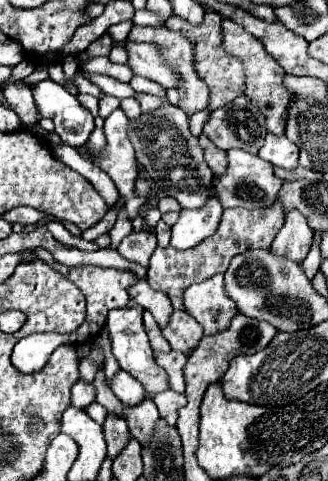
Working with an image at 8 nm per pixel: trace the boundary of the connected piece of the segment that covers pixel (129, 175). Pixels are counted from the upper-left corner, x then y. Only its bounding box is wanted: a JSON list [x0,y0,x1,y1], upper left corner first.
[94,108,146,218]

